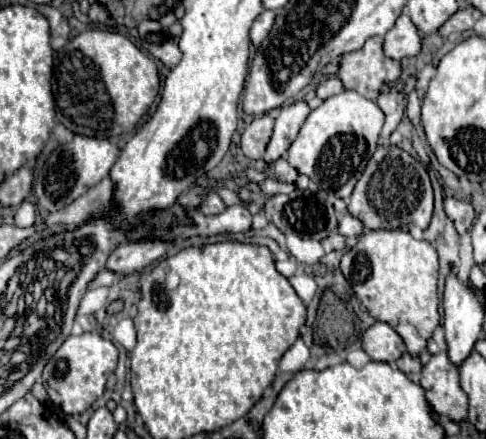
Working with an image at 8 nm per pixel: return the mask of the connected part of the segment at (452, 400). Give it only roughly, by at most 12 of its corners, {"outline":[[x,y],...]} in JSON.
{"outline":[[447,352],[429,358],[419,384],[435,412],[467,420],[467,394]]}

